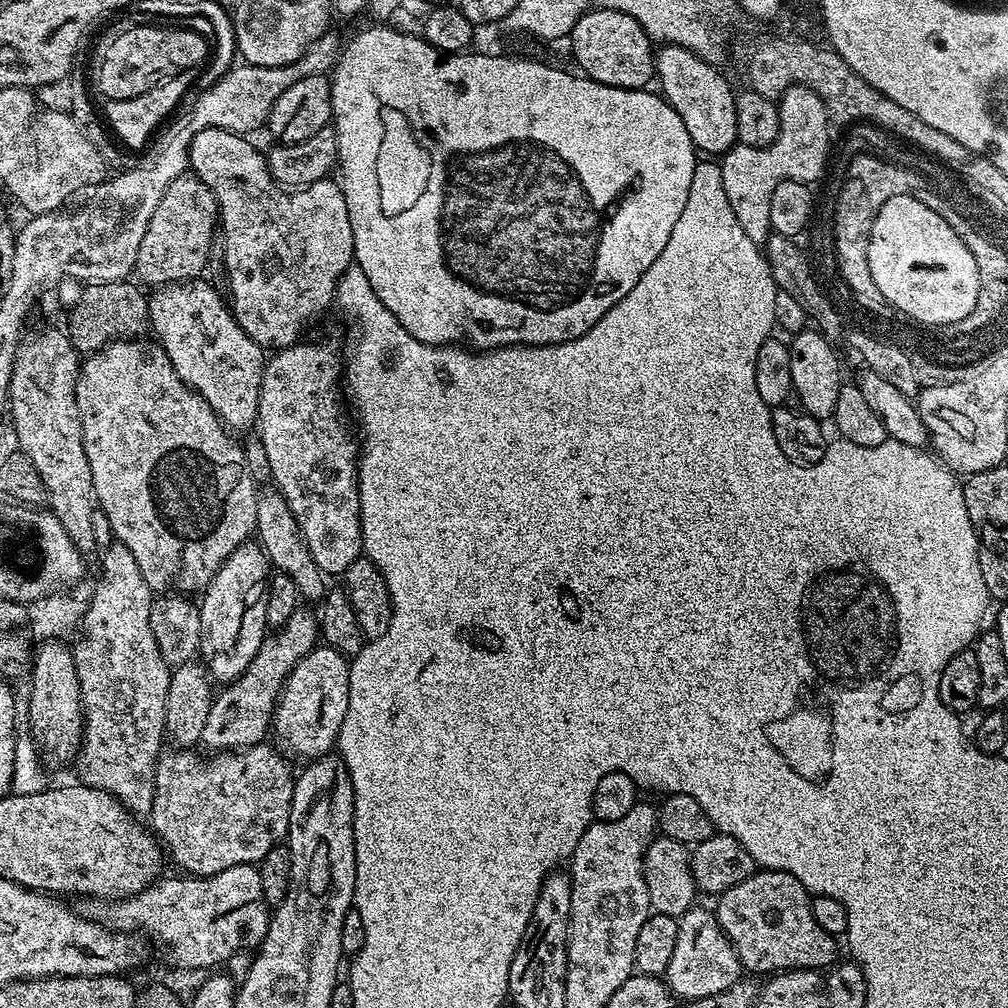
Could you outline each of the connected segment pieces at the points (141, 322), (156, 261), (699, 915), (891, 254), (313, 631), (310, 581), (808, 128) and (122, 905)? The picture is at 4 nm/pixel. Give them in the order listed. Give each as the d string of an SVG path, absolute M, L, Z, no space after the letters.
M128 280L88 284L85 287L82 298L78 298L76 305L67 313L66 335L76 347L77 353L91 354L111 344L113 340L140 338L149 331L148 296L139 290L141 291L135 283Z
M185 174L174 178L174 182L166 186L166 194L162 194L162 202L158 202L154 218L150 218L150 226L146 226L142 246L138 246L135 279L141 285L151 286L180 284L183 280L197 279L206 266L208 251L217 232L215 194L196 175Z
M693 906L685 916L679 917L680 929L674 954L666 973L666 983L673 997L681 996L684 1002L701 1000L733 988L742 978L742 965L728 935L720 929L716 913L711 907Z
M915 195L890 198L890 202L886 202L882 210L878 210L874 226L870 230L868 261L870 274L874 274L878 290L882 290L882 298L886 298L886 302L896 312L916 319L920 326L940 324L959 326L978 302L980 280L974 255L966 243L962 242L962 238L948 225L946 219L939 217Z
M298 610L290 614L287 622L265 636L264 645L260 647L258 654L254 654L254 660L250 662L250 666L246 666L244 673L215 693L210 714L206 714L206 726L202 726L199 738L201 745L205 744L213 753L231 752L252 748L269 735L284 680L294 670L295 664L318 644L317 617L304 611Z
M268 490L265 494L256 497L256 531L255 539L258 541L264 553L268 555L269 565L277 572L284 572L290 578L294 578L294 586L300 591L305 601L319 601L326 591L325 573L314 562L314 558L308 549L308 543L300 533L298 522L281 492Z
M792 85L783 93L778 101L777 108L779 110L779 134L778 138L775 139L775 142L771 144L770 147L746 147L741 144L733 145L730 151L723 153L723 156L720 160L720 169L722 170L722 184L725 187L726 198L730 201L731 209L734 210L734 216L738 219L738 222L741 223L742 230L758 232L761 230L762 235L766 236L771 233L772 223L770 222L770 199L771 195L774 194L774 189L776 186L780 185L784 180L790 181L802 181L807 184L814 184L821 175L825 175L825 172L828 168L828 146L830 144L830 130L832 130L831 121L828 119L828 111L825 108L824 100L821 99L816 92L811 91L809 88L804 85Z
M239 864L213 876L164 879L157 879L149 888L122 900L85 899L78 911L107 928L118 932L137 932L149 941L157 940L180 968L212 970L215 964L230 959L235 952L243 948L255 949L264 940L270 905L264 901L259 867Z

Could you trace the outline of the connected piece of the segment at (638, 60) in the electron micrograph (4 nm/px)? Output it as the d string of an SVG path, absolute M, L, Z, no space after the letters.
M599 6L579 16L570 37L572 56L583 75L615 88L644 90L656 76L654 41L630 14Z

